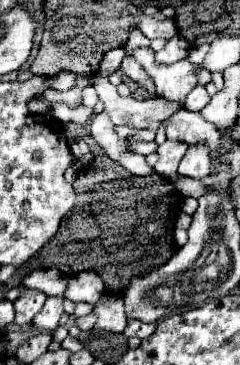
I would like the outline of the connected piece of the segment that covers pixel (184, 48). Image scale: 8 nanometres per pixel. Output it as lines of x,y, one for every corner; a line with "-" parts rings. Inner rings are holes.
175,36
175,38
171,38
171,40
167,42
167,46
165,46
163,50
157,52
155,60
161,62
161,64
173,64
173,62
177,62
177,60
183,60
183,58
189,54
189,48
191,48
191,44
189,44
185,38

